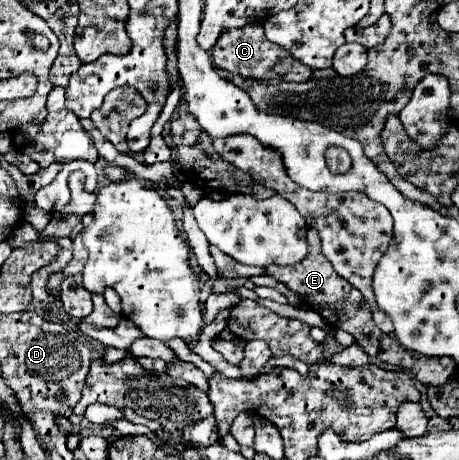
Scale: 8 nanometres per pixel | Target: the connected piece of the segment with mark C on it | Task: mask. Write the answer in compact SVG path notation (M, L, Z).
M255 22L239 27L239 29L227 29L219 37L219 41L211 49L213 65L223 71L237 73L241 77L251 79L283 79L283 81L307 81L311 77L311 69L303 63L299 63L287 49L279 47L277 43L271 43L265 39L265 33L261 23Z

